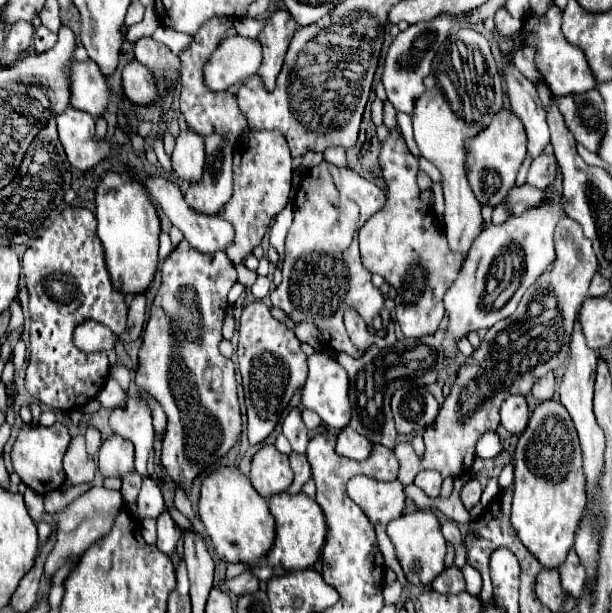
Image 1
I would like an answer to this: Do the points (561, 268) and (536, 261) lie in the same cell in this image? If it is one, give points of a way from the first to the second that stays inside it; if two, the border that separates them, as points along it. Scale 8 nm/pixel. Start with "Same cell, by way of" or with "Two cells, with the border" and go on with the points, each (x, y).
Two cells, with the border (492, 327), (515, 312), (525, 292), (555, 261), (556, 252), (553, 234), (559, 220), (566, 215)

